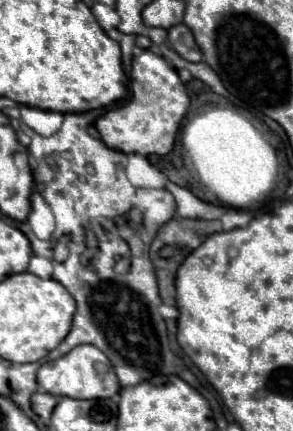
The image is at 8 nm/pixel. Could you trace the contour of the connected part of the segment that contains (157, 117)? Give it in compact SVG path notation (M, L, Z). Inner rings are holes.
M142 51L132 61L130 91L132 97L126 105L118 107L116 113L106 113L96 121L96 129L102 141L110 149L122 153L168 155L174 147L180 121L184 119L190 107L186 87L180 81L176 69L162 55L156 55L152 51Z

